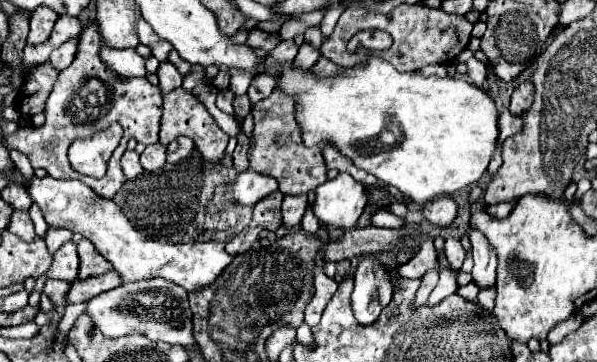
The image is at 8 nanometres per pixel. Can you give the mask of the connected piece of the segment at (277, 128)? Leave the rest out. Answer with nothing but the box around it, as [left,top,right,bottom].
[250,87,328,195]

